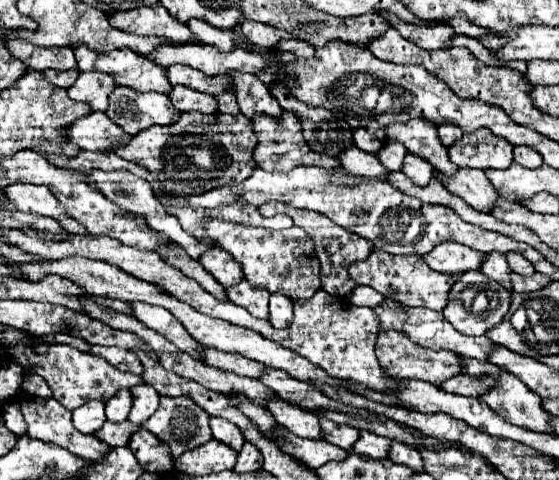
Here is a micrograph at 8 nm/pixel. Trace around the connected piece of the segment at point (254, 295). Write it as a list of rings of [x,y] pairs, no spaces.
[[[242,279],[238,285],[226,289],[226,295],[232,303],[248,309],[248,313],[252,313],[254,317],[268,319],[268,297],[270,297],[268,291],[254,289],[250,287],[248,281]]]

